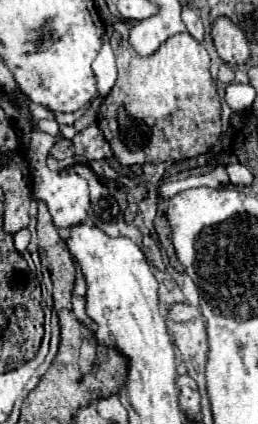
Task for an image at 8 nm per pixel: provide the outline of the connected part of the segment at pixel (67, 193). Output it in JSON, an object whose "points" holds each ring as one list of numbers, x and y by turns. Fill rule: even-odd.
{"points":[[31,132,31,144,27,150,27,162,31,168,33,176,33,202,31,202,29,214,35,218,37,216,37,204,45,202,49,206,49,214,53,218,53,224,57,228,67,228,73,224,81,224,87,220,89,212,89,188,85,178,79,174,69,174,69,172,51,172,45,164,45,156,56,143,56,139,51,134,45,132]]}

